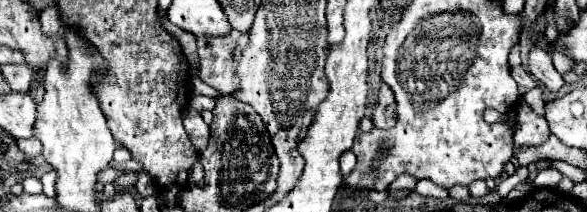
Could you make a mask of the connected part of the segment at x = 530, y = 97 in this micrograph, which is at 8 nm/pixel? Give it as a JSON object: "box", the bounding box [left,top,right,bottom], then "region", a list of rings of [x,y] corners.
{"box":[524,87,545,116],"region":[[[540,87],[531,89],[524,95],[524,101],[529,105],[534,112],[544,116],[545,101],[542,98],[542,90]]]}

